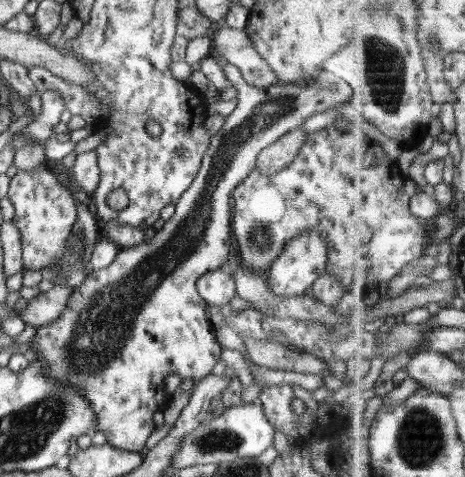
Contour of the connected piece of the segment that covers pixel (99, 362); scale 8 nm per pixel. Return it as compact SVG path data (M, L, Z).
M211 51L209 54L211 57L217 60L217 64L225 70L225 76L229 82L233 82L233 86L237 88L237 106L225 118L224 125L218 131L216 135L211 136L211 144L209 148L204 152L203 161L201 161L199 170L195 173L194 181L189 185L186 192L179 198L177 204L174 205L175 211L173 217L170 220L164 222L164 226L155 232L153 238L145 238L142 244L133 247L120 247L115 261L107 268L100 270L91 270L88 276L85 278L84 284L77 290L73 291L67 299L67 307L63 309L61 316L40 326L35 332L35 336L32 339L33 349L35 350L35 360L43 360L47 366L49 366L49 376L59 380L61 384L71 384L73 388L77 388L85 400L91 404L91 410L97 418L97 425L95 430L97 432L103 432L107 438L107 444L119 448L121 450L129 452L141 452L147 442L147 438L153 434L153 430L156 429L155 422L153 421L153 414L161 411L172 394L167 391L167 376L169 374L177 374L179 378L189 378L189 380L200 381L204 376L210 374L213 370L213 366L220 360L222 353L221 346L219 346L216 340L216 329L207 320L205 314L206 302L199 296L197 292L197 280L205 274L205 272L211 272L213 270L219 270L225 267L226 257L229 255L231 245L231 200L232 193L235 187L256 169L256 158L269 144L275 142L281 136L291 132L295 129L305 127L307 120L316 113L325 112L327 108L327 83L334 81L331 78L326 77L324 74L318 75L317 78L308 82L289 82L287 84L278 83L264 88L255 88L242 77L240 70L233 66L230 62L227 62L225 58L221 57L217 52Z

